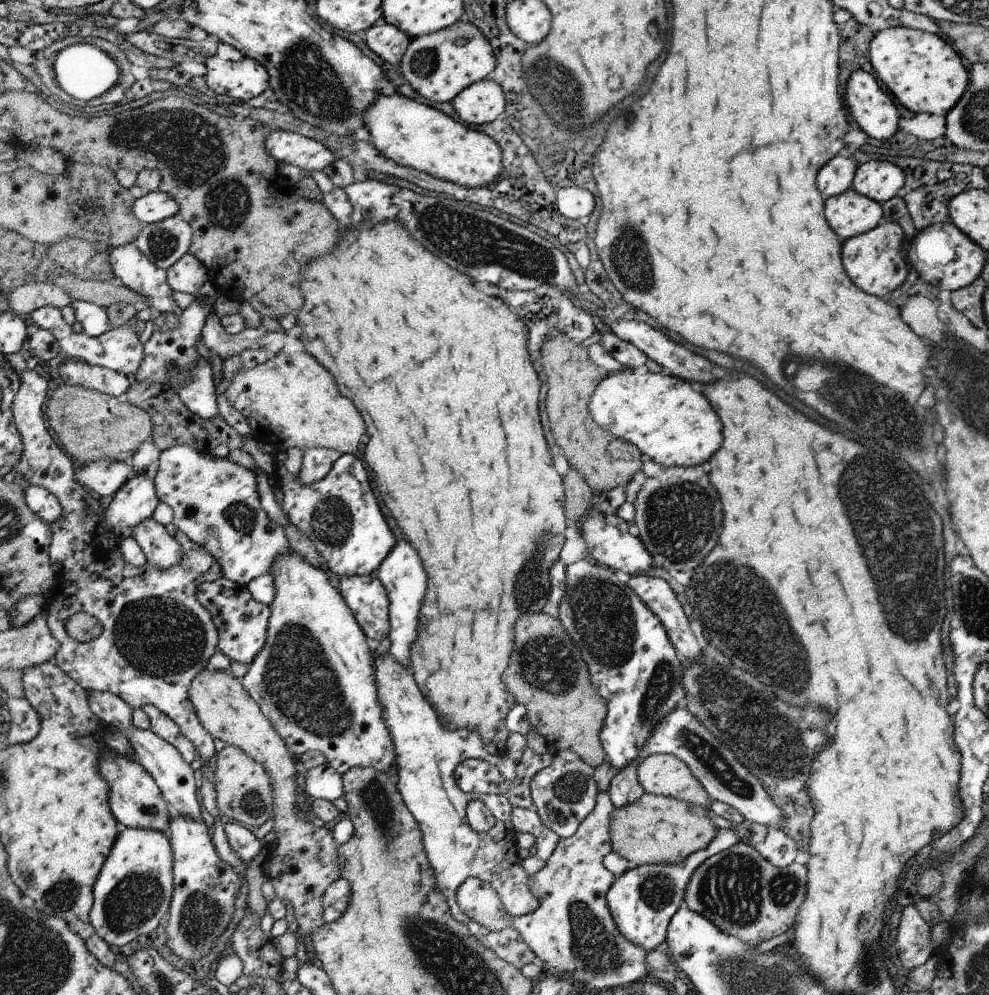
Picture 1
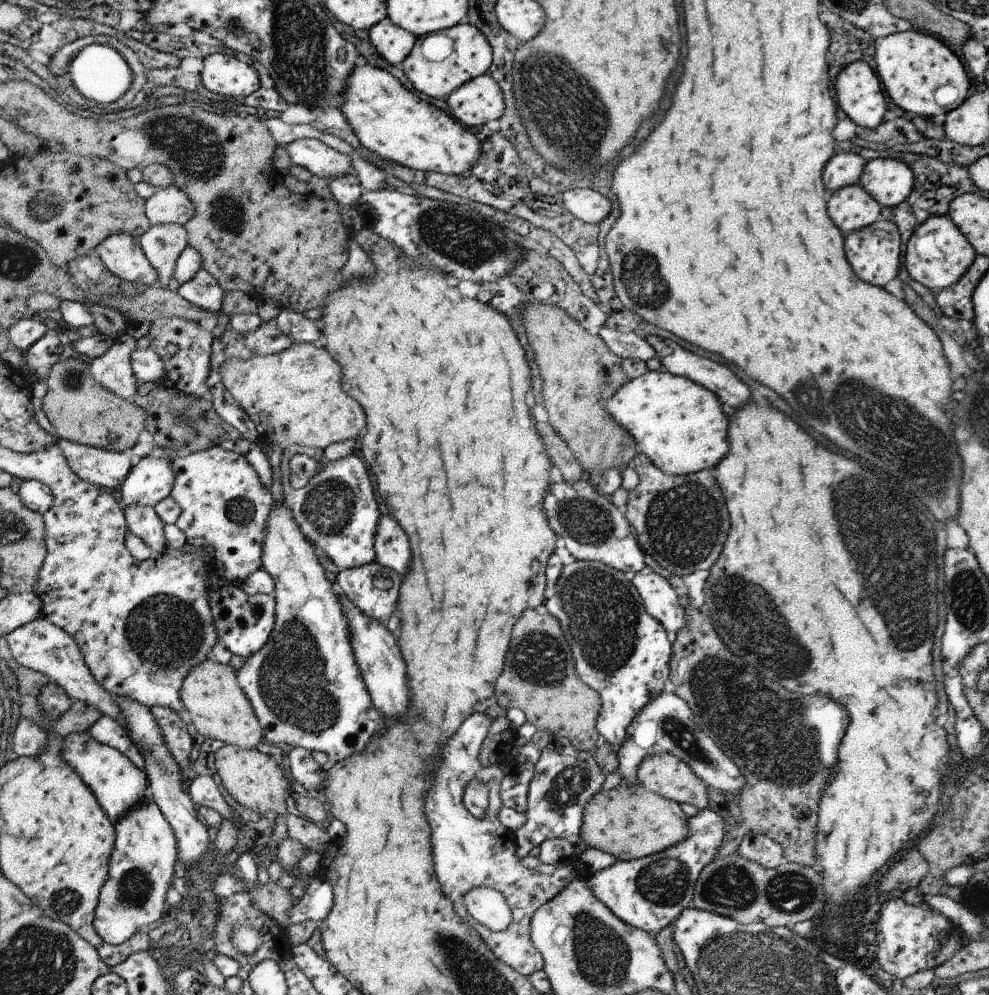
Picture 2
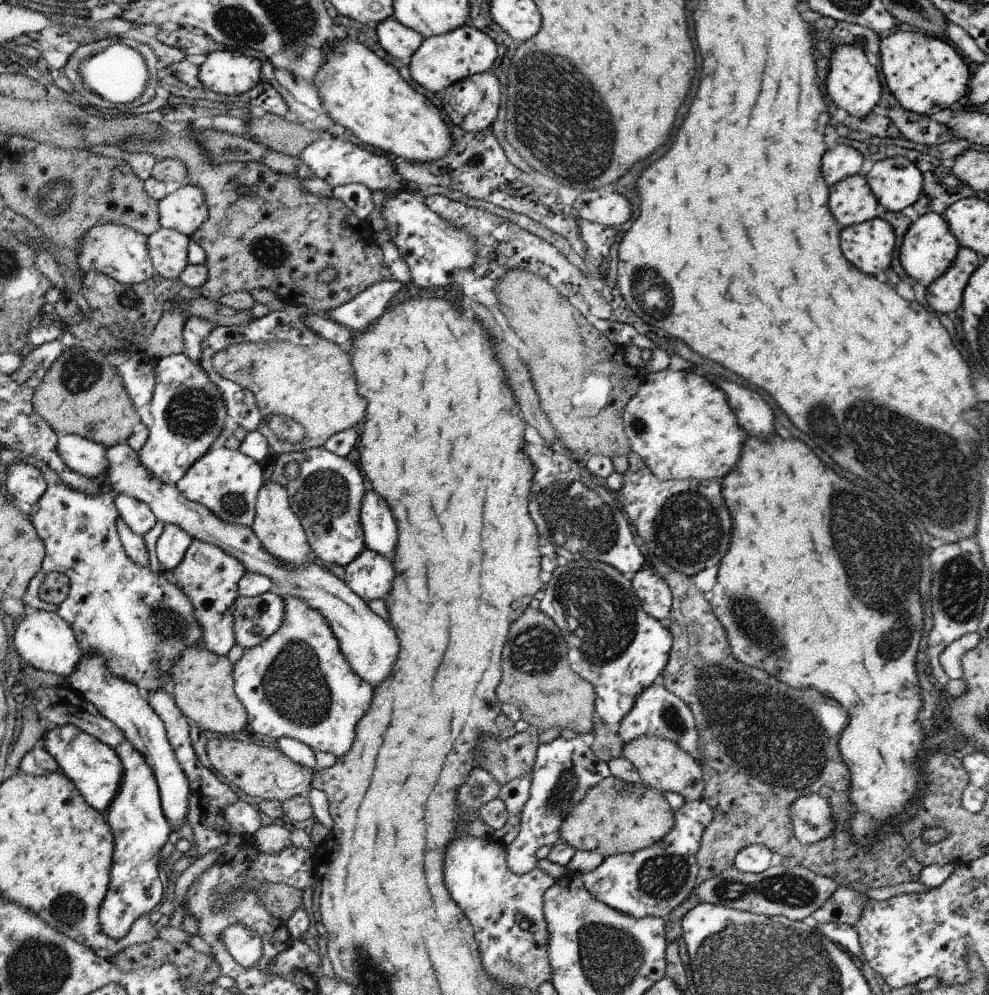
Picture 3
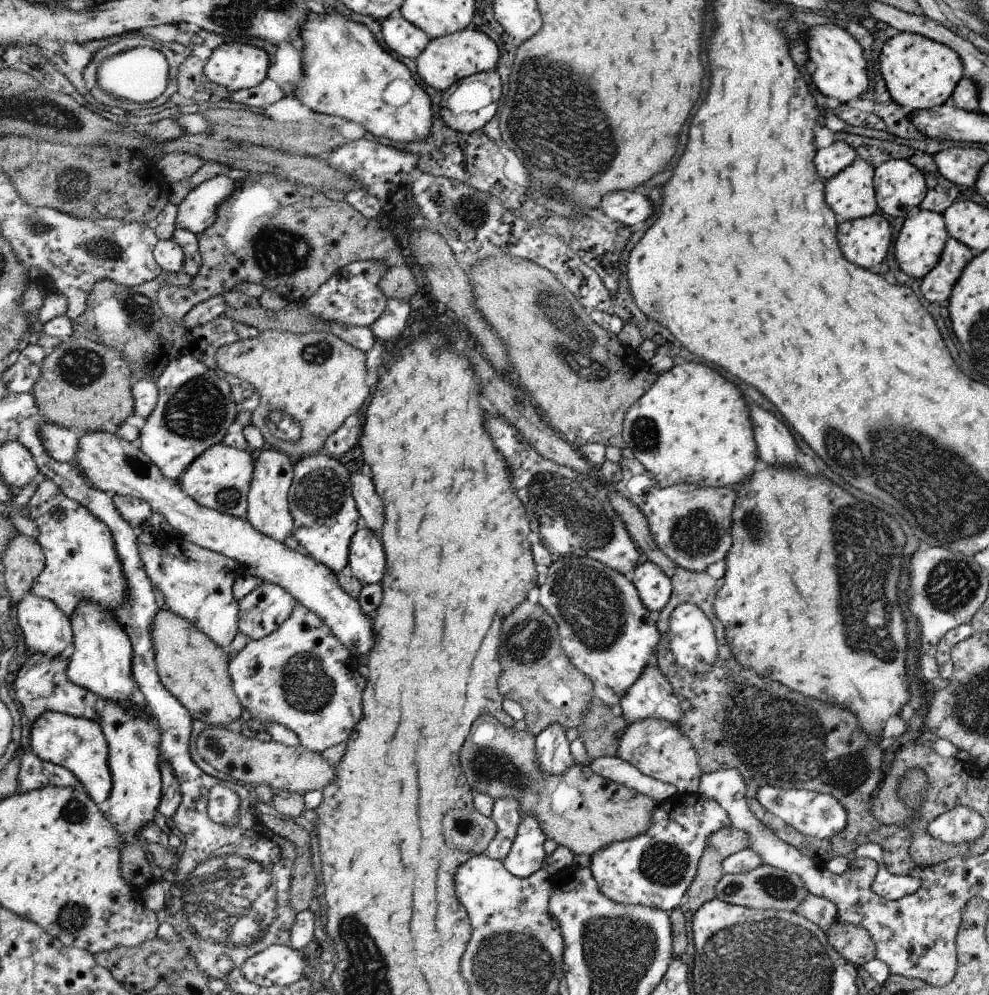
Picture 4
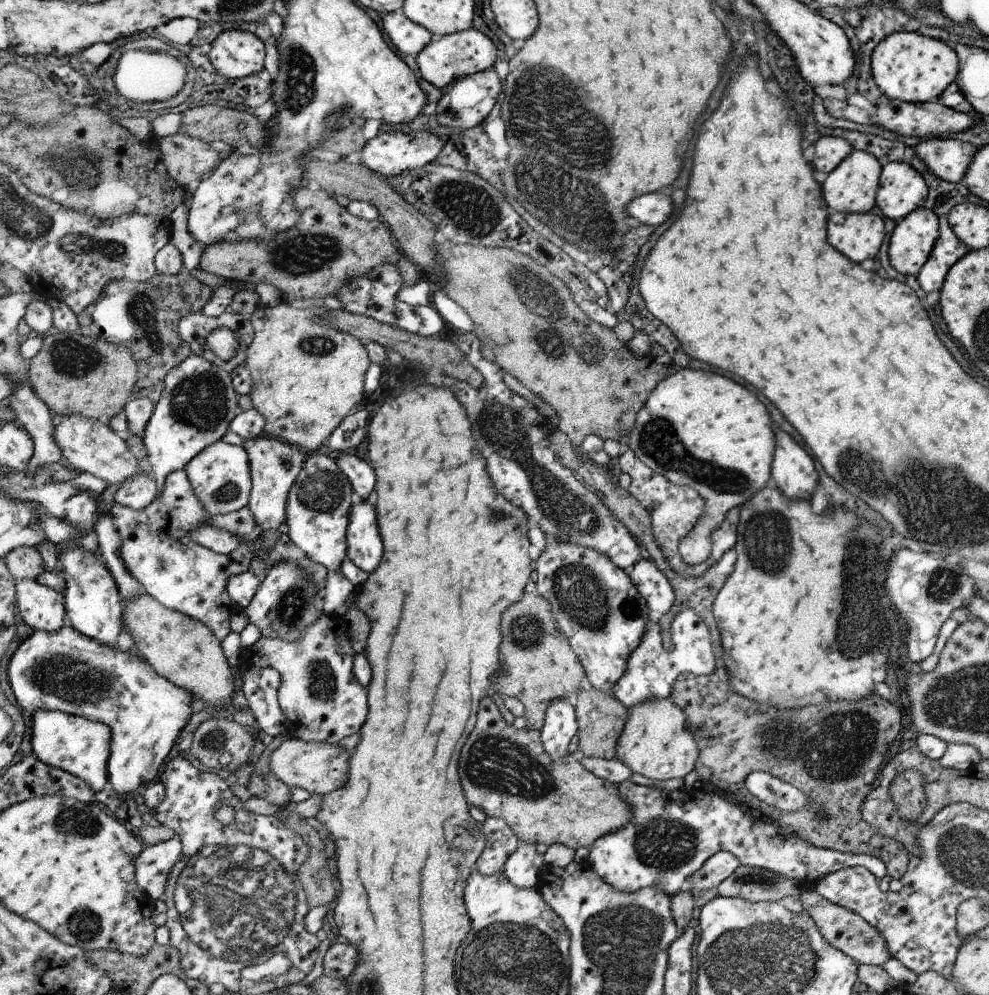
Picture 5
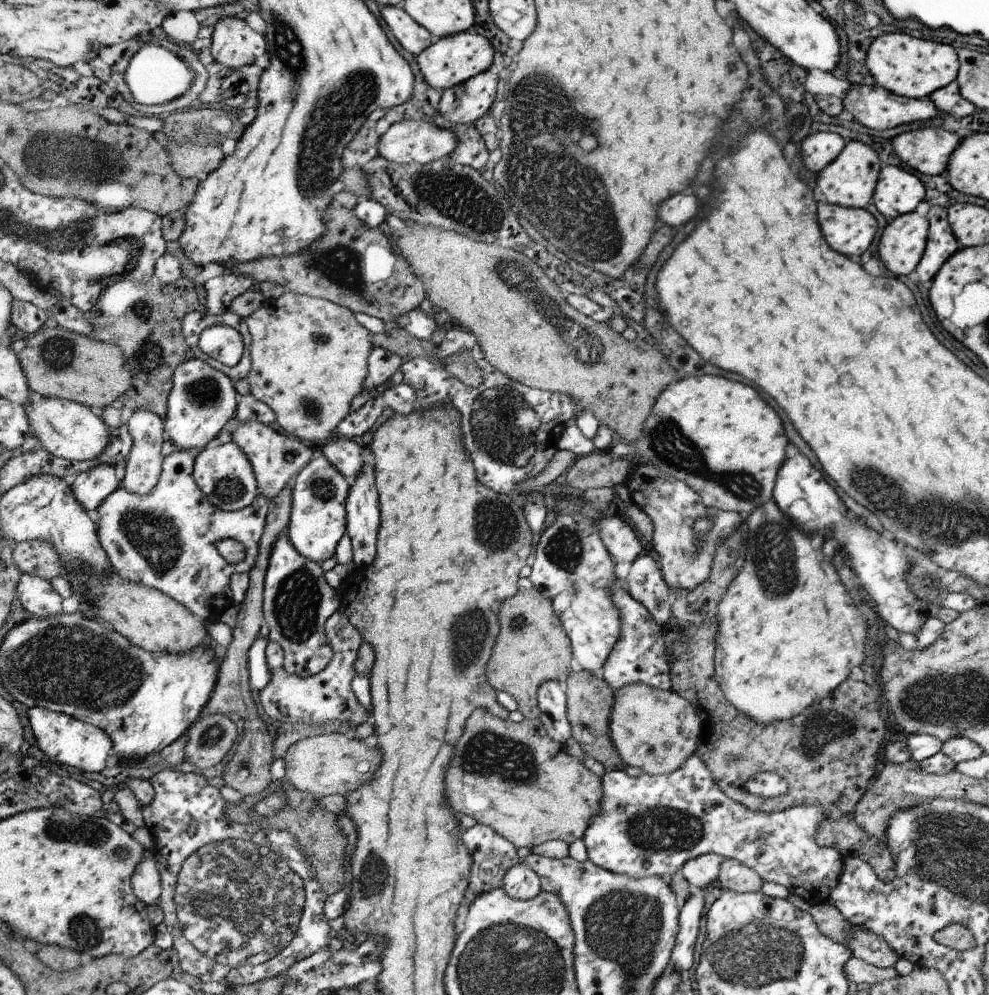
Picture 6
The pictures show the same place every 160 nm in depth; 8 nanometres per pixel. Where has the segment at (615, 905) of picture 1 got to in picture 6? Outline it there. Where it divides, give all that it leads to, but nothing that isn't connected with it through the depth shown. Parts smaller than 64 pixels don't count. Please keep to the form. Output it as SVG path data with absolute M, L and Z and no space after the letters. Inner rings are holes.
M696 753L692 754L692 758L684 762L684 766L680 770L676 770L675 773L666 775L650 775L642 774L638 778L630 777L626 772L621 770L608 771L603 776L603 809L596 818L592 818L590 828L587 830L584 838L589 860L592 860L596 866L603 867L604 870L614 872L614 874L624 874L630 876L630 878L650 878L652 876L660 876L660 878L666 880L668 884L672 882L671 878L678 873L684 865L688 862L698 858L704 854L718 854L724 859L736 859L738 862L742 862L744 866L751 867L754 871L758 872L762 876L765 882L774 882L774 884L780 884L784 886L789 893L799 895L800 898L811 903L811 905L824 904L828 902L832 890L839 886L839 879L843 875L843 866L846 860L846 856L840 854L838 850L828 846L820 846L816 842L816 837L819 834L819 830L823 826L823 822L827 820L826 812L822 806L796 806L792 808L786 808L786 810L780 810L780 812L759 812L749 810L744 804L739 804L731 800L729 796L715 783L715 778L712 772L708 770L708 766L702 759L696 756Z

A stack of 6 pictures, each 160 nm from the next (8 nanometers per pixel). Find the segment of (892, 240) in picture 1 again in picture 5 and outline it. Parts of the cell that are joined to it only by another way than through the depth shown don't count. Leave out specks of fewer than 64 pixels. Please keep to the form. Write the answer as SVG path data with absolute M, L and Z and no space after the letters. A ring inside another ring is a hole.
M878 212L832 214L832 222L828 222L828 242L854 262L877 257L886 236L886 220Z

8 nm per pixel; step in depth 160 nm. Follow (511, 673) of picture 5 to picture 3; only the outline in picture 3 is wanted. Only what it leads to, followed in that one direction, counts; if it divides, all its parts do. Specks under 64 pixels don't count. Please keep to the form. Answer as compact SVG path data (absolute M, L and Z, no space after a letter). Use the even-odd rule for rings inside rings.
M528 608L520 616L520 622L512 626L512 638L504 646L504 686L500 686L500 700L502 704L517 706L521 719L540 732L558 726L580 734L592 733L597 718L595 687L574 674L566 648L554 620L540 610Z

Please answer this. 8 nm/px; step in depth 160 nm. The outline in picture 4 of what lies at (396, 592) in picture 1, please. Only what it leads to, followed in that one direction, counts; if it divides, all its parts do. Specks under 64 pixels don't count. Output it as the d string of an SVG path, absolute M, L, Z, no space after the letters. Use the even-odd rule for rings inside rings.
M353 471L352 488L355 501L358 503L360 521L363 526L370 530L380 530L384 524L382 518L382 500L374 490L372 478L366 471Z

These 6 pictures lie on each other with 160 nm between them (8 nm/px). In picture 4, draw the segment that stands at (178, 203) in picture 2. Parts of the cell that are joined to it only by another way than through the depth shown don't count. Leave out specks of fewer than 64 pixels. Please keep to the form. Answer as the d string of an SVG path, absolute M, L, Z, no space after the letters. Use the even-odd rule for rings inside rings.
M223 173L193 188L178 205L176 228L185 228L201 235L215 224L219 206L227 201L228 197L233 196L238 186L239 182L236 179Z

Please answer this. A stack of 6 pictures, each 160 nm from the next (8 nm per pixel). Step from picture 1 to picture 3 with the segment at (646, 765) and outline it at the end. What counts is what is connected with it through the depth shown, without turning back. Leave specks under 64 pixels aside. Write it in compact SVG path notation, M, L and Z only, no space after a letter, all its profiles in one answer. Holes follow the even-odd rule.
M658 735L636 737L635 740L624 744L623 756L635 766L640 780L648 787L663 792L677 792L686 801L697 801L703 798L705 782L702 766L679 743Z

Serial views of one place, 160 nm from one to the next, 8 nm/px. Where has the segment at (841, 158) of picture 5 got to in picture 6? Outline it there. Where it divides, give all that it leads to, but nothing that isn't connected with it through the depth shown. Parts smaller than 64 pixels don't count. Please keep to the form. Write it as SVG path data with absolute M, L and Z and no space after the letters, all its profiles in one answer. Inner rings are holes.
M832 132L811 133L808 138L802 140L800 144L800 154L802 162L808 170L822 173L843 153L847 142L842 136Z

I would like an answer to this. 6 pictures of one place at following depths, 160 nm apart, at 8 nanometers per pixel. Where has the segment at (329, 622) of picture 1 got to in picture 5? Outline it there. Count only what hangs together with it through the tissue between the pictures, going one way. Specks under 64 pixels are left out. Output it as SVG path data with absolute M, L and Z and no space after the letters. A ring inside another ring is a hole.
M229 432L228 438L222 438L221 441L246 448L250 456L252 487L248 508L254 512L255 522L263 528L264 532L283 530L287 519L290 491L294 488L296 478L299 477L306 464L308 453L298 446L285 444L273 437L265 438L264 435L245 440L236 433ZM325 613L294 643L284 639L261 637L243 654L245 662L254 667L274 668L281 677L278 703L291 732L304 742L328 742L336 744L356 734L366 722L368 704L366 688L362 687L352 668L356 652L350 646L350 638L340 636L336 622Z

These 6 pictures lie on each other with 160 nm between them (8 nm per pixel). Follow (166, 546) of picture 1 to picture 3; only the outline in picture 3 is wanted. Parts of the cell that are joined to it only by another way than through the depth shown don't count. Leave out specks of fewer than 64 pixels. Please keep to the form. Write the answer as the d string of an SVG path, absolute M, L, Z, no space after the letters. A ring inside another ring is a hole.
M119 494L115 505L119 516L136 534L144 536L154 528L157 518L147 503L130 495Z

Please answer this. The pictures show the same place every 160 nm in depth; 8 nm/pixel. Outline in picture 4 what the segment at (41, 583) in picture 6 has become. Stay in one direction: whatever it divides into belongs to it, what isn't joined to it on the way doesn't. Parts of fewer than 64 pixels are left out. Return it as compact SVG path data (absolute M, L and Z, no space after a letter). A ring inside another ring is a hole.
M30 591L21 600L17 614L20 617L21 628L24 629L25 640L31 654L44 653L51 657L62 657L74 650L76 633L73 620L54 599L44 598Z

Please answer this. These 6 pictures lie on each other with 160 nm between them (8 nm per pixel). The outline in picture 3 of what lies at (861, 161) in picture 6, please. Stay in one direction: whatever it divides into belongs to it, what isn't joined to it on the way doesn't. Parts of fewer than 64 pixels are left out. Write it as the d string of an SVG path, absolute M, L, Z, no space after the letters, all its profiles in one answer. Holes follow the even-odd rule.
M862 173L843 178L840 186L832 186L830 206L844 228L871 221L876 218L876 208L879 208L874 191Z

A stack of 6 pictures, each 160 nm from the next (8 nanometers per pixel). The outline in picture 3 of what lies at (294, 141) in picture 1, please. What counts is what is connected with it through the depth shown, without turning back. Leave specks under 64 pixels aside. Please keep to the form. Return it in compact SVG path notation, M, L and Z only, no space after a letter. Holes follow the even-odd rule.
M328 136L314 141L303 150L302 162L313 168L314 174L322 180L326 180L334 189L347 184L360 183L367 186L371 192L384 192L386 198L396 194L401 189L401 184L394 183L392 174L395 171L394 164L385 156L376 154L361 148L347 140L339 140L336 136Z

